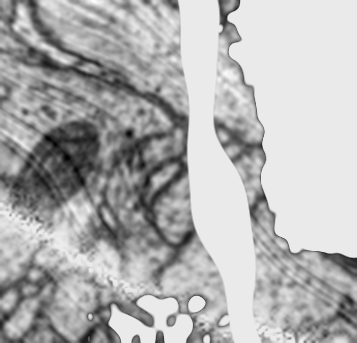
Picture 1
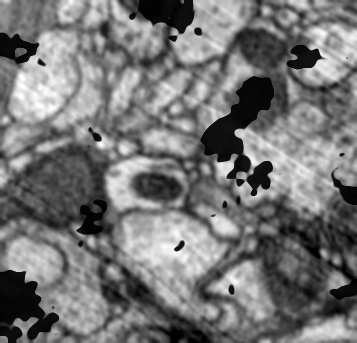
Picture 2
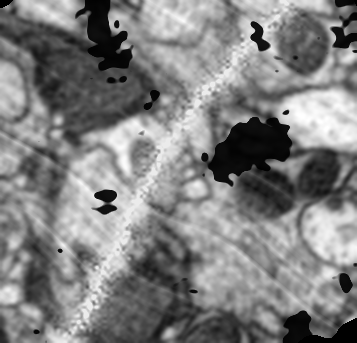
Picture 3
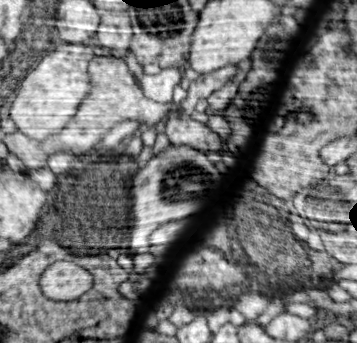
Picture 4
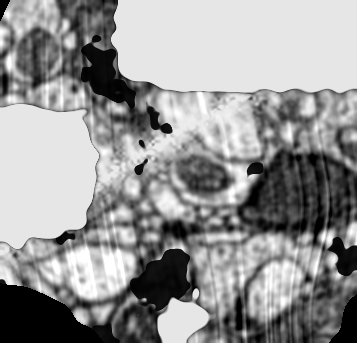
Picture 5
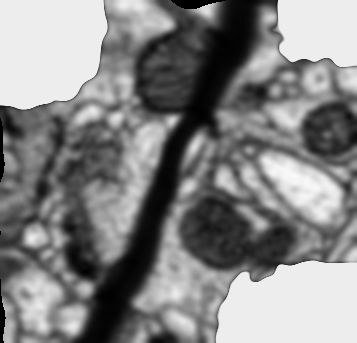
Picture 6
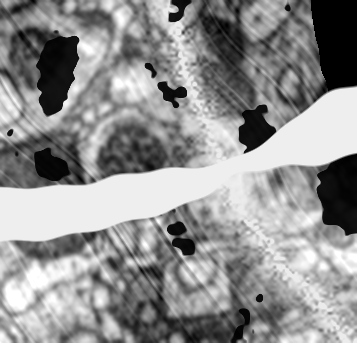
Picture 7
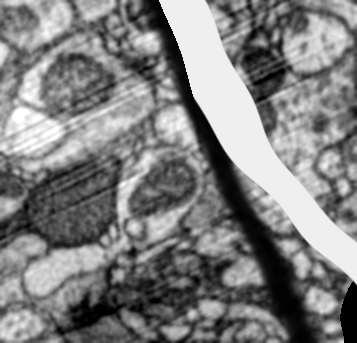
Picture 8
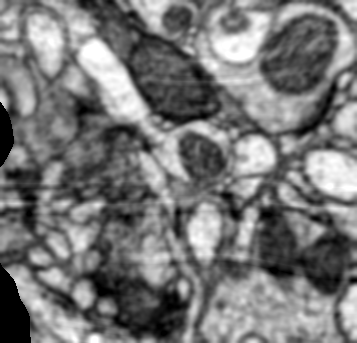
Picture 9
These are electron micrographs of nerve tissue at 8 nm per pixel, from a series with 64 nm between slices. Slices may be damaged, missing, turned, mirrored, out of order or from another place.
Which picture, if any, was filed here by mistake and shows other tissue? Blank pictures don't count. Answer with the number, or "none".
1

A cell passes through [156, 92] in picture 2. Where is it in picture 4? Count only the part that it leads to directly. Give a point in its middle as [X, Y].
[205, 84]

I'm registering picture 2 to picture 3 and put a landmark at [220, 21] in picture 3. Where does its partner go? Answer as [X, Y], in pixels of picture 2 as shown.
[77, 42]

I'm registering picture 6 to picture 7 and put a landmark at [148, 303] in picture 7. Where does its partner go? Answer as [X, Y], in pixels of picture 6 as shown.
[100, 165]

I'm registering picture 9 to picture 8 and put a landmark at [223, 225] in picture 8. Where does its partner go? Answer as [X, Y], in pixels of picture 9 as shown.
[168, 212]

